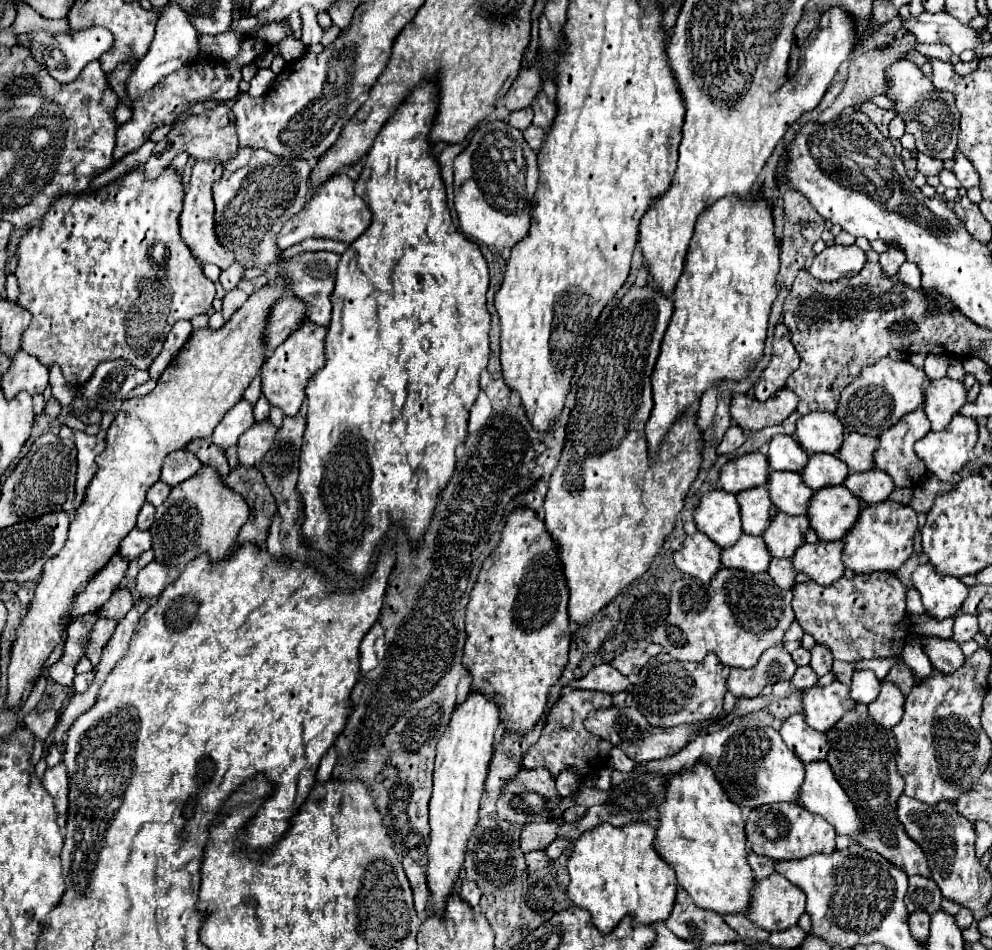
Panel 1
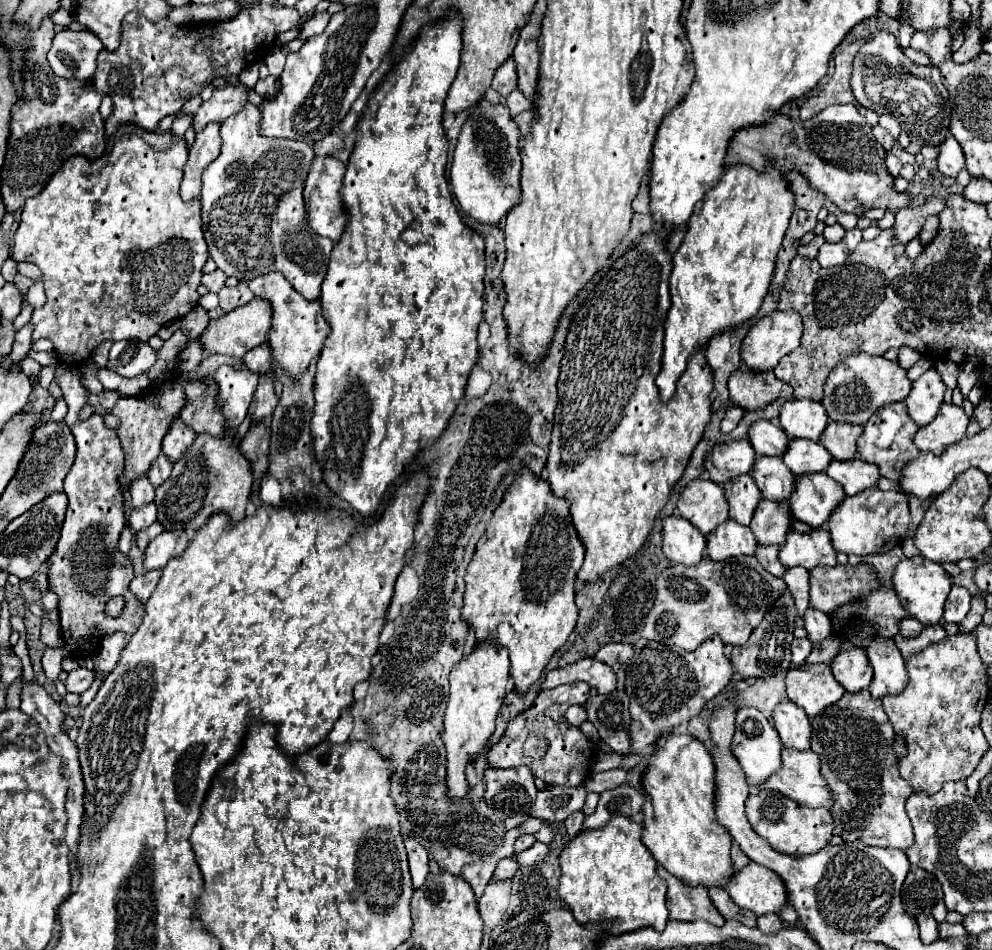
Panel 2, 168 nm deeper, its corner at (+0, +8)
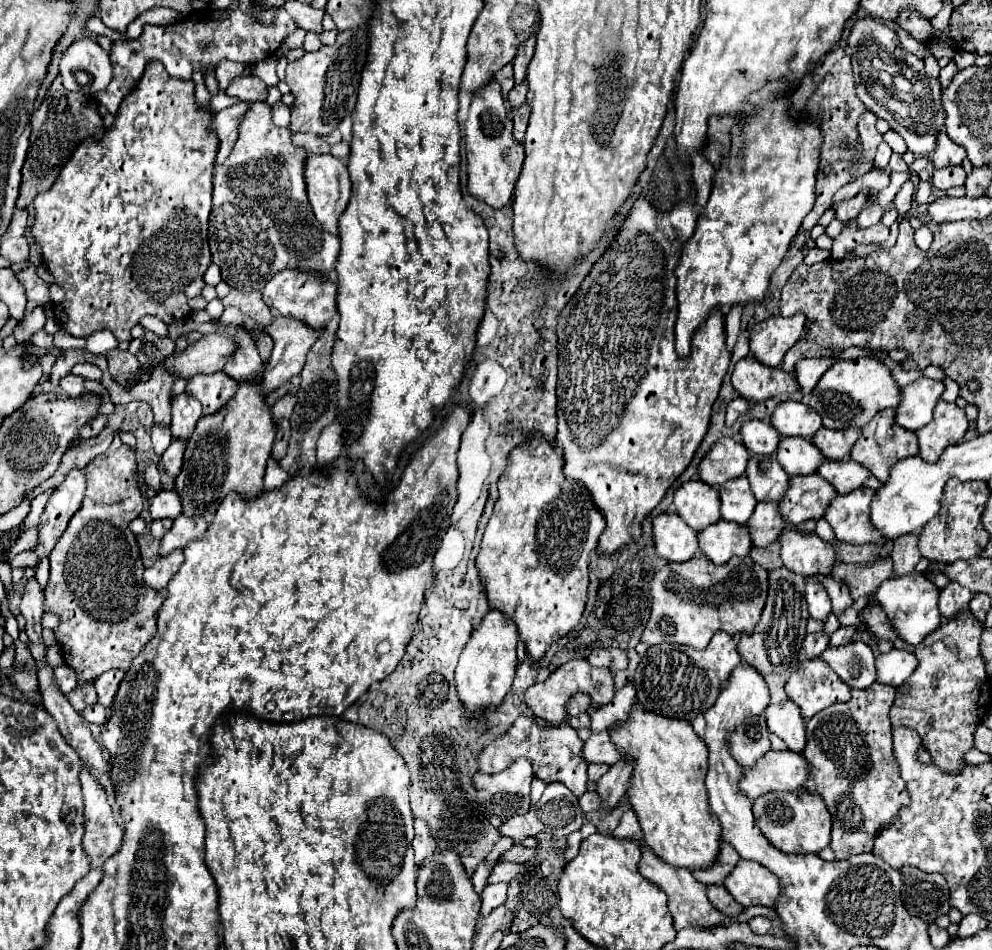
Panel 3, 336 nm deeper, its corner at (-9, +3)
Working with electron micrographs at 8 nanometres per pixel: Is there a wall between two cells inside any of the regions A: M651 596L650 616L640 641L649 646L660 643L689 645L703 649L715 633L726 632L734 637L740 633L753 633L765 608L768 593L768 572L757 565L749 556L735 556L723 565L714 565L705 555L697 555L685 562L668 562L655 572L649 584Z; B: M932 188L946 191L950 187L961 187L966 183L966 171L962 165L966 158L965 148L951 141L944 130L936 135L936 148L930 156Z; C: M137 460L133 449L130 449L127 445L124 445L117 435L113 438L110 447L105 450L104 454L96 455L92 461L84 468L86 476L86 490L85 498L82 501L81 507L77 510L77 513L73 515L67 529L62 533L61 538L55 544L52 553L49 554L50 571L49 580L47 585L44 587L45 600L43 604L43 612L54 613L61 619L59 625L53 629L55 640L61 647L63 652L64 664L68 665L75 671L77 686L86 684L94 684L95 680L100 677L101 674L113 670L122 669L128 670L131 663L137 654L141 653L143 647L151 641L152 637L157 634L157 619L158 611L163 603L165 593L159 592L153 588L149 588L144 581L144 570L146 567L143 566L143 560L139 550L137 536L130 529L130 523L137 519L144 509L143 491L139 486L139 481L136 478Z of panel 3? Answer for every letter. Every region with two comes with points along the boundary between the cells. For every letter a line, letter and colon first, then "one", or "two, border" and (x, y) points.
A: one
B: two, border (960, 165), (948, 165), (931, 169)
C: one

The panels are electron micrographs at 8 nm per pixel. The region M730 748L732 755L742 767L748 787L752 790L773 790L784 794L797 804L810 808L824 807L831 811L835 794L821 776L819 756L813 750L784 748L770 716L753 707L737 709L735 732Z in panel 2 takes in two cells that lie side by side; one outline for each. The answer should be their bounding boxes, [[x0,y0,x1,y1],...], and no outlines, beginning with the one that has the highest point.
[[730,708,785,790],[763,748,834,811]]

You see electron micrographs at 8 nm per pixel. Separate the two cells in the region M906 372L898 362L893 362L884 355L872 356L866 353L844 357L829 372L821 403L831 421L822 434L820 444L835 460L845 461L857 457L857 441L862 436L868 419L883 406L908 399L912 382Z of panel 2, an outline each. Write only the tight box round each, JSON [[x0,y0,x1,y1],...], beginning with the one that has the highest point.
[[821,353,912,427],[820,421,863,460]]

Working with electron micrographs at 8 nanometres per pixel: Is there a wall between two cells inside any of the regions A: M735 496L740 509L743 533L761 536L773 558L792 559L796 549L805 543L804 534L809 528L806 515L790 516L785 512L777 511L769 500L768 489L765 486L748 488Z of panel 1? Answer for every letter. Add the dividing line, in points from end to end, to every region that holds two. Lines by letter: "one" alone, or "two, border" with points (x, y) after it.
A: two, border (777, 511), (769, 523), (761, 535)

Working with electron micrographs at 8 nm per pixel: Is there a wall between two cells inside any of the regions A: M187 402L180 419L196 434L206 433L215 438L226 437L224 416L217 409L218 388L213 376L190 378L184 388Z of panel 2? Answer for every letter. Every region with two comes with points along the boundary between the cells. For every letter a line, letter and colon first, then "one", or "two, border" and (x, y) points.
A: one

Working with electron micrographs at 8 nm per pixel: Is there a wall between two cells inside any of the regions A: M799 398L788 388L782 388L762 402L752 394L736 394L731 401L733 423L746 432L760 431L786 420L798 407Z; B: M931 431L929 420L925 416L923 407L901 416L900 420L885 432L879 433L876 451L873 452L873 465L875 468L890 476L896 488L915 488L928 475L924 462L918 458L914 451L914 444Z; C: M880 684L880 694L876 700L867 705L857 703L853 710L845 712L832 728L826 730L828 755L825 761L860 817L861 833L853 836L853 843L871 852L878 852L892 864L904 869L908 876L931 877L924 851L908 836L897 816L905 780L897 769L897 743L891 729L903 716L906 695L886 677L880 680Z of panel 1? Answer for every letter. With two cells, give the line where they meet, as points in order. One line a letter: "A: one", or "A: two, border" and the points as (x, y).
A: one
B: one
C: two, border (867, 705), (868, 714), (877, 722), (890, 729)

